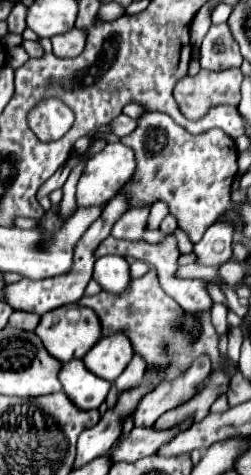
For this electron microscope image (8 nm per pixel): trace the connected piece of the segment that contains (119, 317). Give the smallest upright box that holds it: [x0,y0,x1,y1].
[79,269,221,381]

